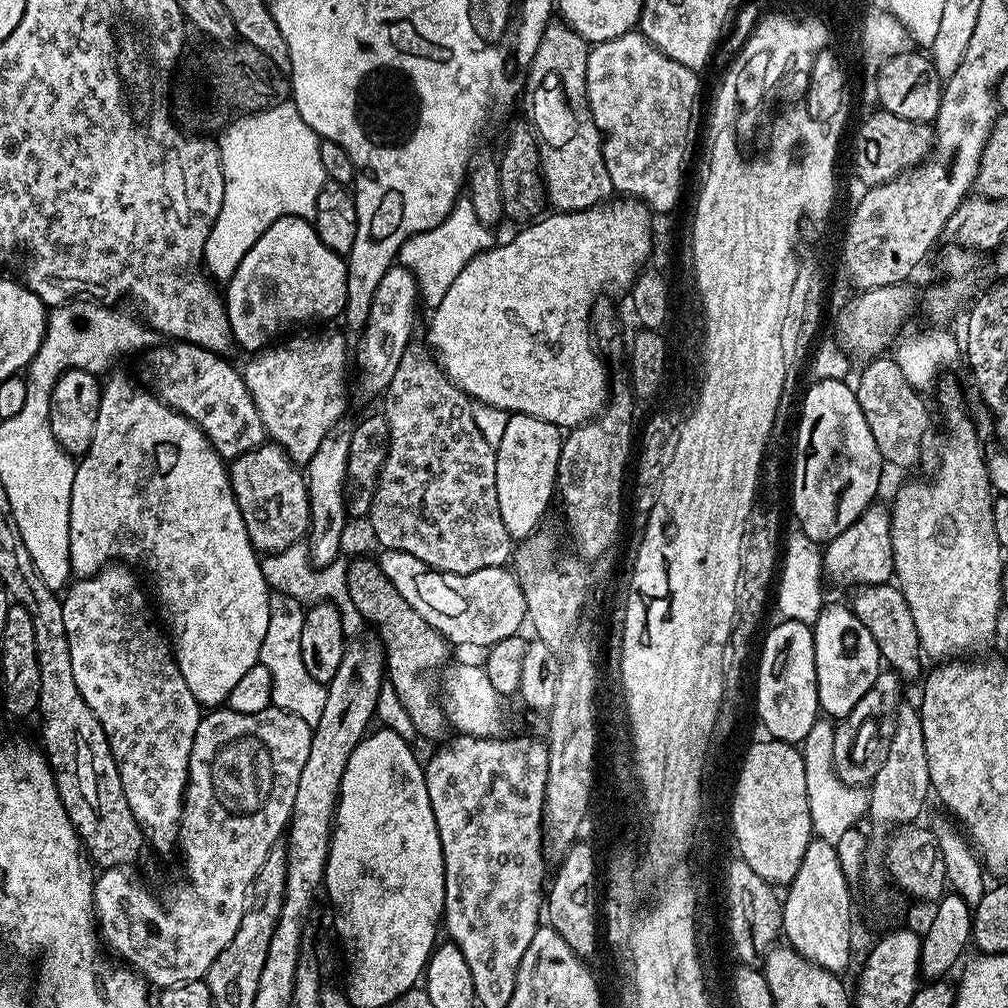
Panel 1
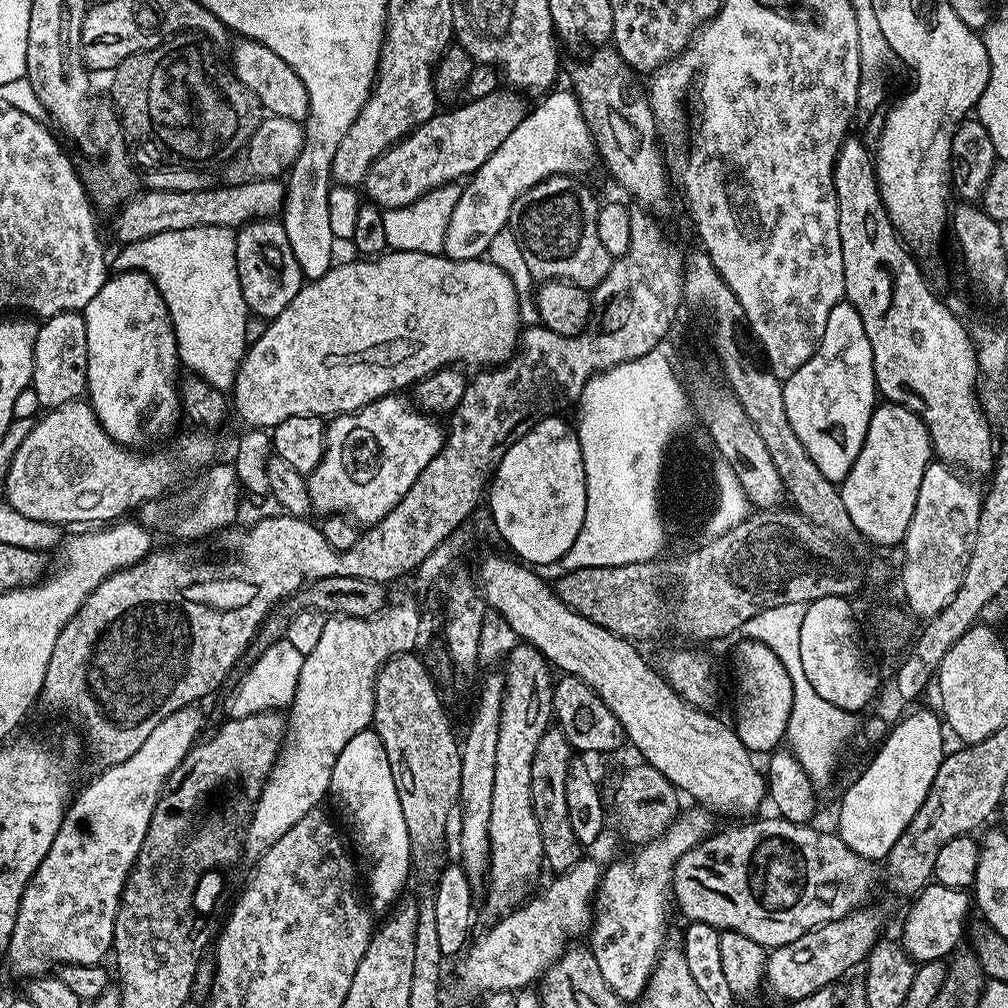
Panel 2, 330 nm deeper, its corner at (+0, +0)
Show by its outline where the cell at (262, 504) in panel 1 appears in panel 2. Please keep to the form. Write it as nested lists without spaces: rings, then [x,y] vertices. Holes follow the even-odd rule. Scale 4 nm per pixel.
[[[400,394],[384,396],[362,406],[357,412],[341,412],[327,421],[320,465],[306,476],[311,507],[320,511],[324,518],[346,514],[349,521],[360,526],[377,524],[394,510],[394,506],[398,506],[398,502],[402,502],[402,498],[406,498],[406,490],[414,486],[418,474],[422,474],[436,451],[444,445],[445,429],[420,412],[410,412],[404,398]]]

